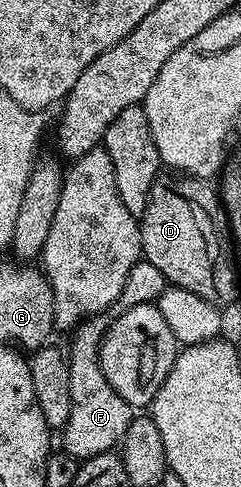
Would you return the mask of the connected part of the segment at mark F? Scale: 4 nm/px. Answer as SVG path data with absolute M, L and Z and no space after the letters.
M140 259L128 271L128 279L124 283L124 291L116 295L116 299L105 309L104 312L88 317L81 325L73 330L74 338L68 348L68 387L72 394L72 411L68 414L68 423L60 431L62 437L61 448L73 457L85 459L95 457L101 453L109 453L121 442L122 437L128 431L128 423L132 416L132 406L104 379L104 371L100 367L100 355L98 344L106 329L128 311L128 307L136 307L140 303L157 302L161 293L166 290L168 282L164 275L160 275L157 267L152 267L145 259Z

